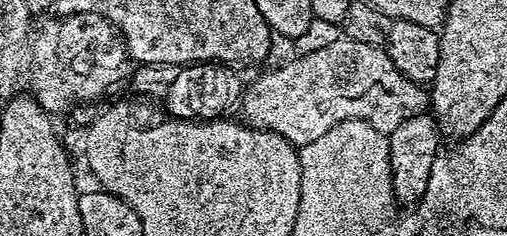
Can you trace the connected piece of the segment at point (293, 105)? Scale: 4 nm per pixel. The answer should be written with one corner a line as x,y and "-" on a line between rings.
340,37
325,47
316,47
256,80
249,82
244,90
242,104
242,119
247,126
256,131
269,131
299,149
310,145
310,141
318,141
322,133
334,129
342,121
351,119
364,119
378,133
388,136
402,125
402,121
410,121
410,117
425,114
430,107
430,95
421,84
407,79
399,69
390,61
387,50
383,46
363,44
347,37

